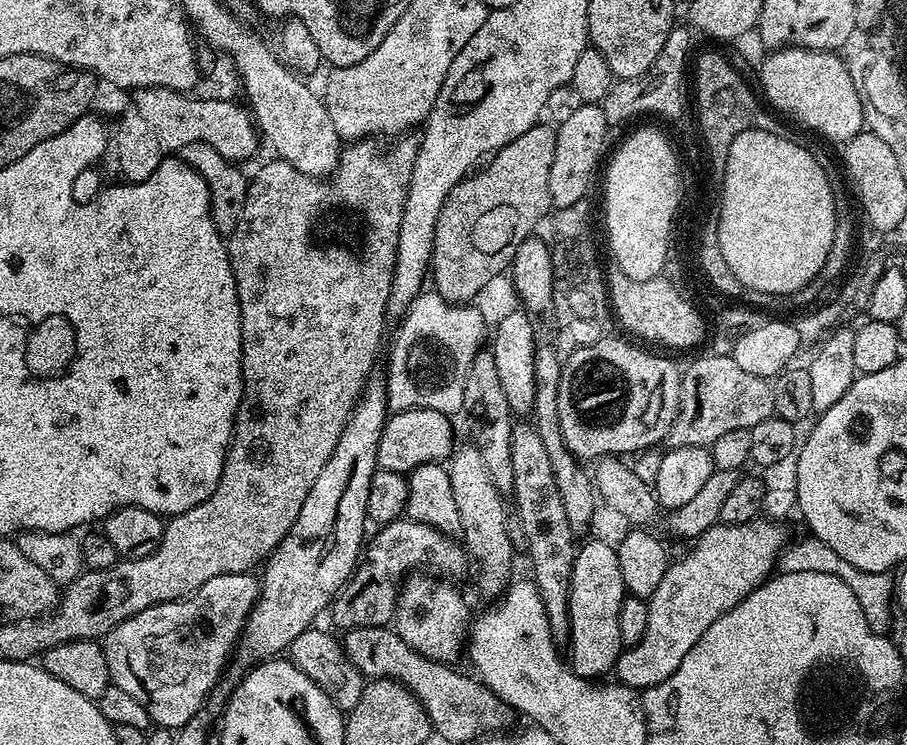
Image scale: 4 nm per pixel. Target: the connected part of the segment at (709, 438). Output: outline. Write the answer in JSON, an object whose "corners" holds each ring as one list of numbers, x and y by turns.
{"corners":[[700,356,680,377,680,409,676,421,668,431,668,448,681,446,711,446,714,438,719,438,729,430,742,430,758,426,773,415,772,384,758,374,742,370,738,362,730,356]]}

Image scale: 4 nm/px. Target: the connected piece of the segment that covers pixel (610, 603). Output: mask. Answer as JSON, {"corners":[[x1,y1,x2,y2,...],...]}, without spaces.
{"corners":[[604,540,581,543,576,550,574,570,568,583,568,617,570,618,570,667,575,676,595,681,613,671,622,651,618,620,625,598,622,570,618,567,615,547]]}

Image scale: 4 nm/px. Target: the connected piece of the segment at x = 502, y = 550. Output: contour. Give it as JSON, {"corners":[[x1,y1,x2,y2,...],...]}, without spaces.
{"corners":[[475,446,457,447,447,461,448,477,450,487,454,489,454,502,458,502,458,514,460,515,460,532,464,536,463,543,466,545,466,552,469,557,476,559,476,568,480,573,476,576,476,588,485,596,489,602,495,601,504,595,512,573,512,540,508,537,508,512,504,509,505,497,496,489,490,478,490,470,486,470,486,462,482,460,482,454]]}

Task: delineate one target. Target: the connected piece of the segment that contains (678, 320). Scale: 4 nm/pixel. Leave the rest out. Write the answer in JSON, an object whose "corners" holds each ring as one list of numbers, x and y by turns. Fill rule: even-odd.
{"corners":[[609,267,606,272,608,298,611,311,620,319,620,324,628,332,633,332,641,341,653,340,668,348,692,348,700,339,705,339,704,320,695,308,693,301,680,300,668,284,644,284,641,280,630,278,622,269]]}

